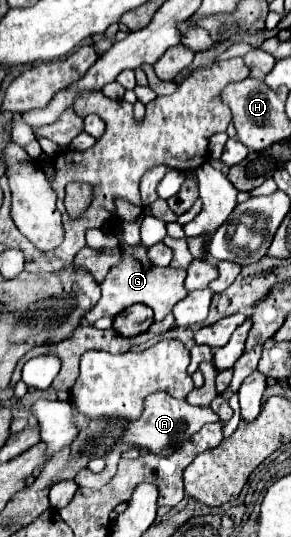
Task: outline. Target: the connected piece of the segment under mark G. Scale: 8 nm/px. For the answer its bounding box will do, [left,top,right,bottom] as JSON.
[85,244,189,324]

